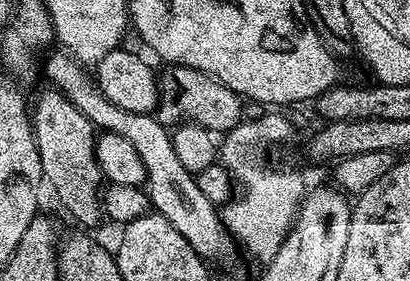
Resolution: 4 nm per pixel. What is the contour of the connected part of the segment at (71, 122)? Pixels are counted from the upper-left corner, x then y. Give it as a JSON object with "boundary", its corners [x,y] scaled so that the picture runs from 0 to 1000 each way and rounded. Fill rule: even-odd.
{"boundary":[[[115,317],[98,342],[85,342],[83,363],[73,381],[73,420],[78,456],[83,459],[83,502],[93,516],[93,559],[102,559],[102,601],[107,605],[107,637],[127,662],[132,690],[146,705],[146,722],[188,779],[195,794],[224,808],[241,779],[249,779],[249,626],[244,591],[234,569],[234,488],[237,456],[180,374],[161,342],[134,317]]]}

